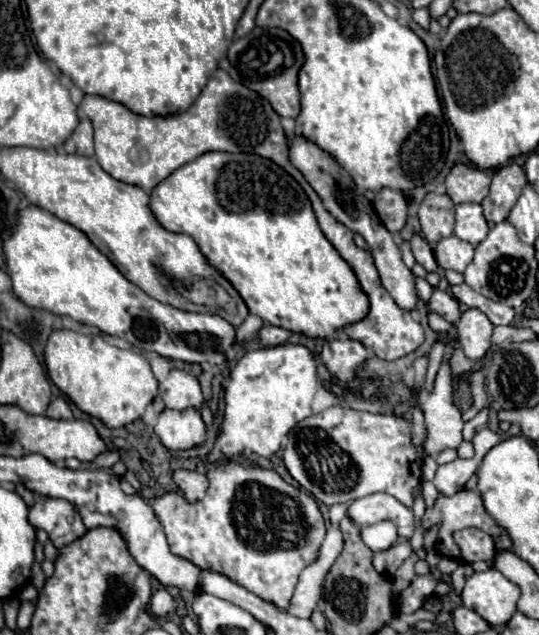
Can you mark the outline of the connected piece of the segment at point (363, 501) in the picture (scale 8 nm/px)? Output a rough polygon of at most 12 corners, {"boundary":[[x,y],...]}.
{"boundary":[[389,494],[349,504],[357,526],[391,520],[399,538],[413,536],[413,512]]}

